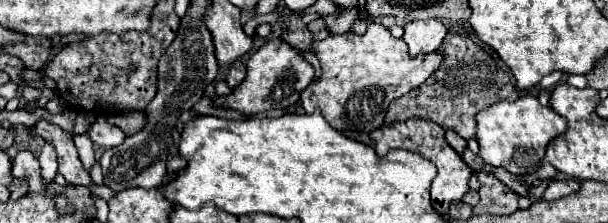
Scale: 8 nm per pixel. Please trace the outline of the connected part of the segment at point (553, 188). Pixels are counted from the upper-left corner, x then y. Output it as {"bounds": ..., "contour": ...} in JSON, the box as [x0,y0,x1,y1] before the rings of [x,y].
{"bounds":[544,178,580,200],"contour":[[[558,178],[558,180],[552,180],[544,192],[544,200],[558,200],[558,198],[564,198],[568,194],[574,194],[576,190],[580,188],[580,182],[578,180],[572,180],[572,178]]]}

